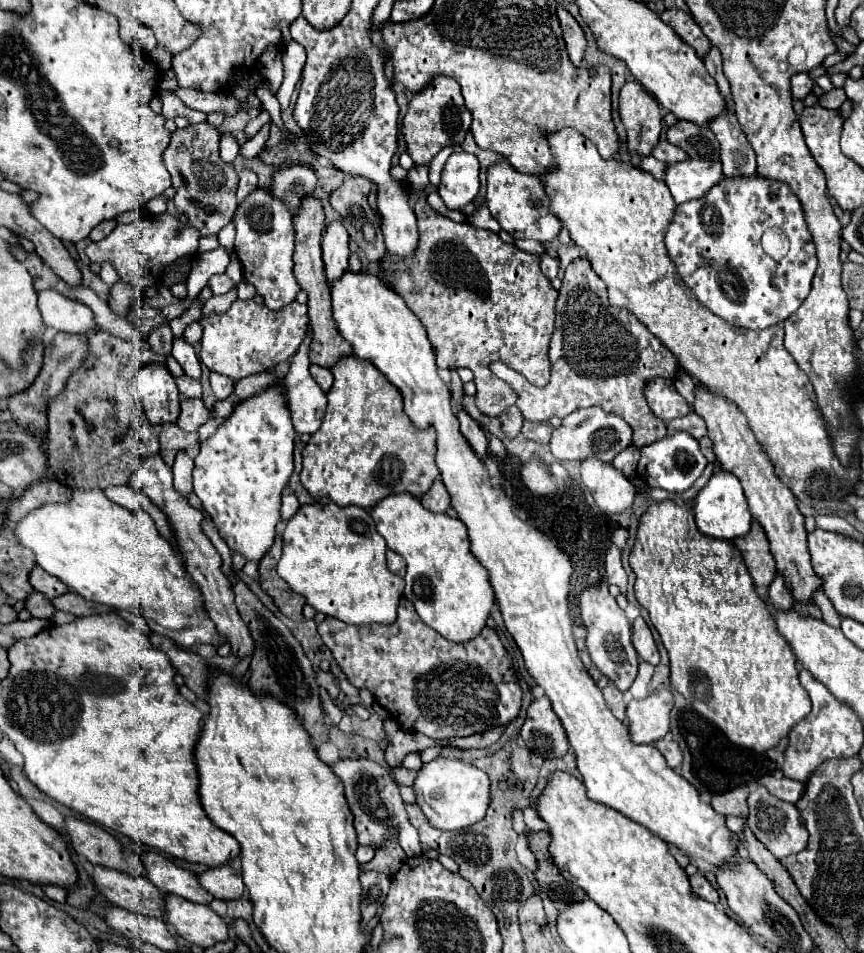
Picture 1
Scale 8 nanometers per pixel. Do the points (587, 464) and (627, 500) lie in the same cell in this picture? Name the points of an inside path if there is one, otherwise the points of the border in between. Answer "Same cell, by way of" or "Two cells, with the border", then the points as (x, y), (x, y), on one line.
Same cell, by way of (624, 500)

